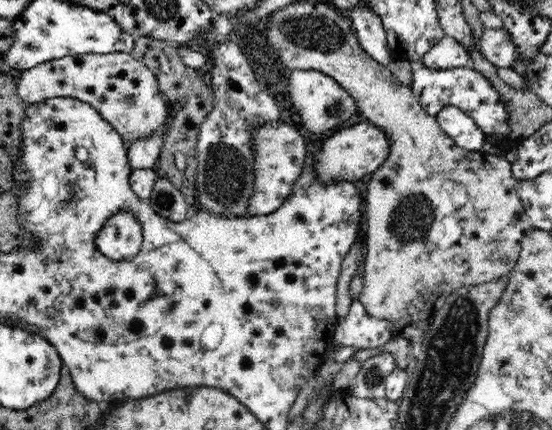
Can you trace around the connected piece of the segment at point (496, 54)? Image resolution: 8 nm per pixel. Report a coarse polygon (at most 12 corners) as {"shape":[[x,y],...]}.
{"shape":[[486,28],[478,50],[497,68],[519,53],[506,28]]}

